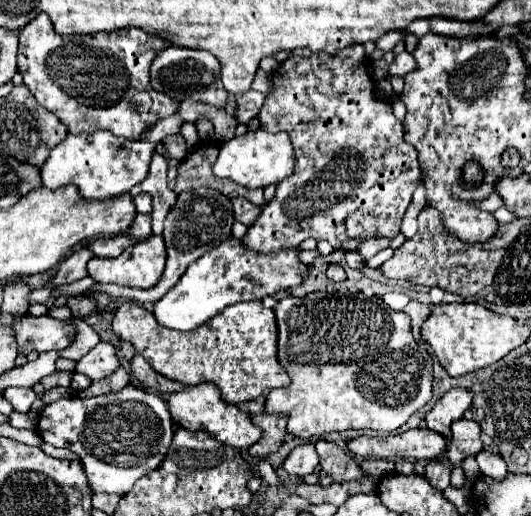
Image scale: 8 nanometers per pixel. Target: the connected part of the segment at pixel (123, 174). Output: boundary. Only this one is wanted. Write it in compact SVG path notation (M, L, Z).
M168 116L154 124L150 132L142 136L142 140L126 140L118 138L112 132L98 130L92 134L68 134L66 140L52 148L46 164L40 168L42 186L56 190L68 184L74 184L84 200L110 200L120 194L128 194L132 186L140 184L148 176L150 158L160 140L170 134L178 134L182 126L182 118Z

